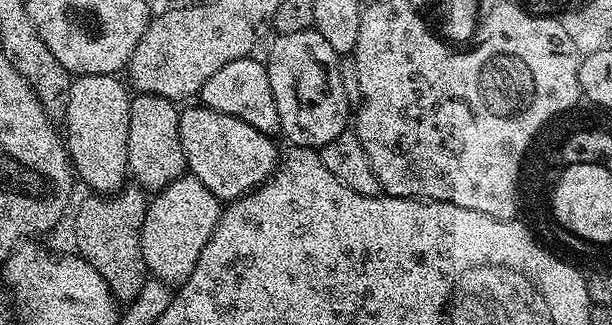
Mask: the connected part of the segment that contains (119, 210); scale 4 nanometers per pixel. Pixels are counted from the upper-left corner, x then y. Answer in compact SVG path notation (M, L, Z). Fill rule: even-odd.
M125 185L111 193L88 193L85 196L72 219L75 250L81 259L102 273L102 281L106 281L108 292L121 304L127 305L134 297L138 297L138 293L142 293L142 285L150 277L142 257L140 240L149 196L136 185Z

